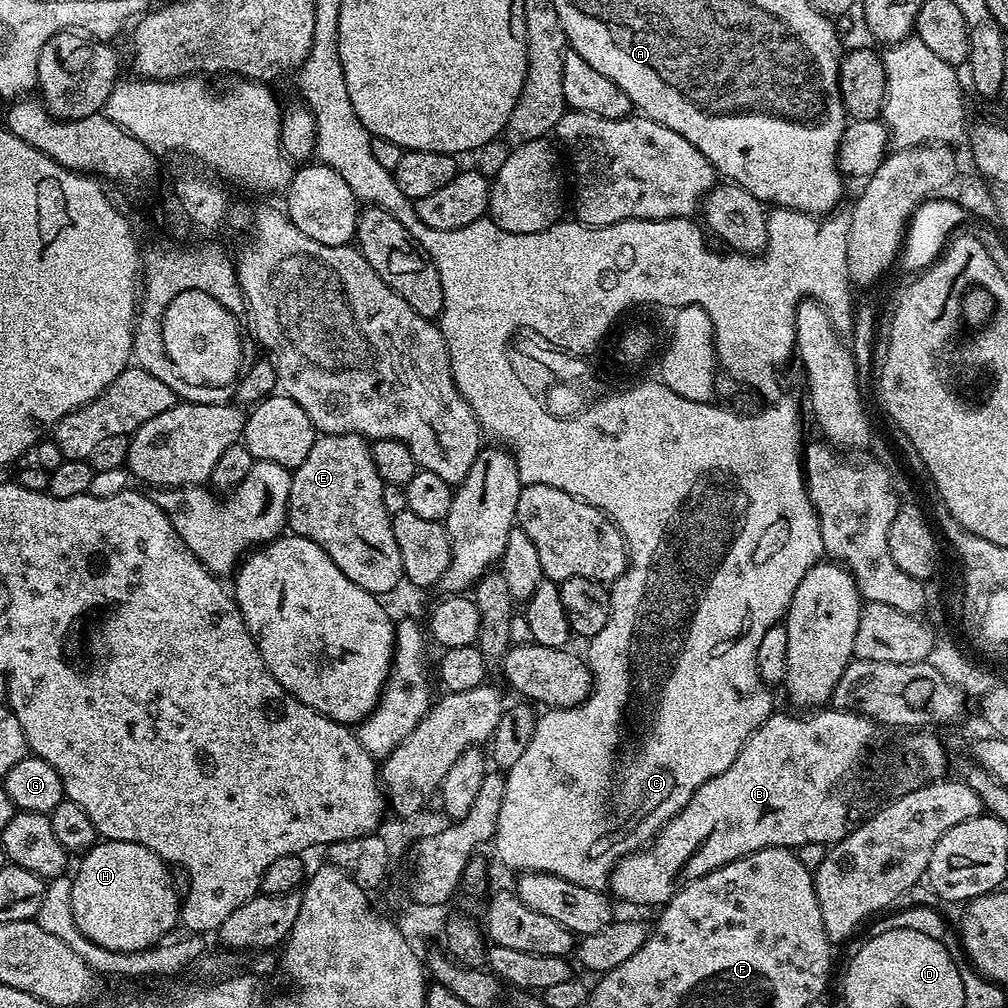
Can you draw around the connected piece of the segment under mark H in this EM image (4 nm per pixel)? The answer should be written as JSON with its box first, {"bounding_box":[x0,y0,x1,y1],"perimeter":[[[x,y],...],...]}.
{"bounding_box":[71,840,182,952],"perimeter":[[[104,840],[79,860],[76,876],[71,877],[72,913],[78,930],[90,942],[119,952],[146,950],[155,948],[172,927],[177,927],[182,900],[171,884],[169,865],[146,850],[146,846]]]}

